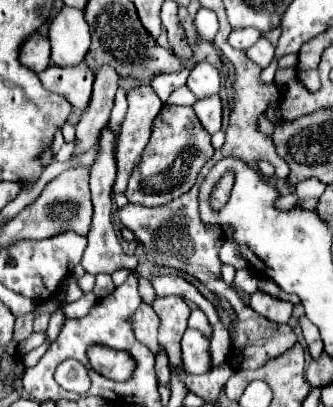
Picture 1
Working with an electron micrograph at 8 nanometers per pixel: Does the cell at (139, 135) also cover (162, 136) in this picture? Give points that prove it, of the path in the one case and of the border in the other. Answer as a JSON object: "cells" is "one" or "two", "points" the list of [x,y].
{"cells":"two","points":[[125,194],[131,174],[136,168],[138,161],[140,161],[143,150],[145,150],[146,145],[149,143],[153,122],[163,108]]}

